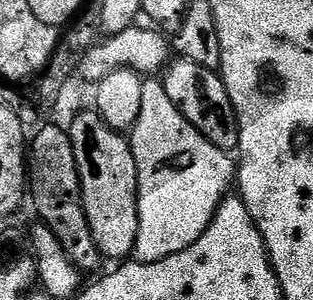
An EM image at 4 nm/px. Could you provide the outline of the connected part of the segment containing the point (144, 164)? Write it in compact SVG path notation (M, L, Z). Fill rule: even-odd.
M157 78L145 80L143 106L131 129L133 157L137 167L137 209L139 234L133 247L138 264L159 262L179 250L187 250L201 237L213 220L217 207L235 180L232 155L207 142L203 134L167 98L164 83Z

